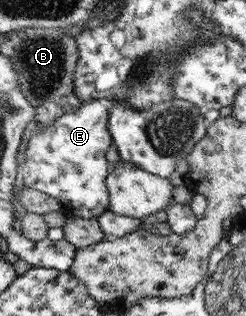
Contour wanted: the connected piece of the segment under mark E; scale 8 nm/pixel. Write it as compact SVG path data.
M99 100L83 101L81 107L59 117L49 127L36 126L37 131L25 146L23 180L27 188L39 190L59 200L63 210L73 217L97 219L109 210L107 186L109 164L105 152L114 138L107 132L107 108Z

